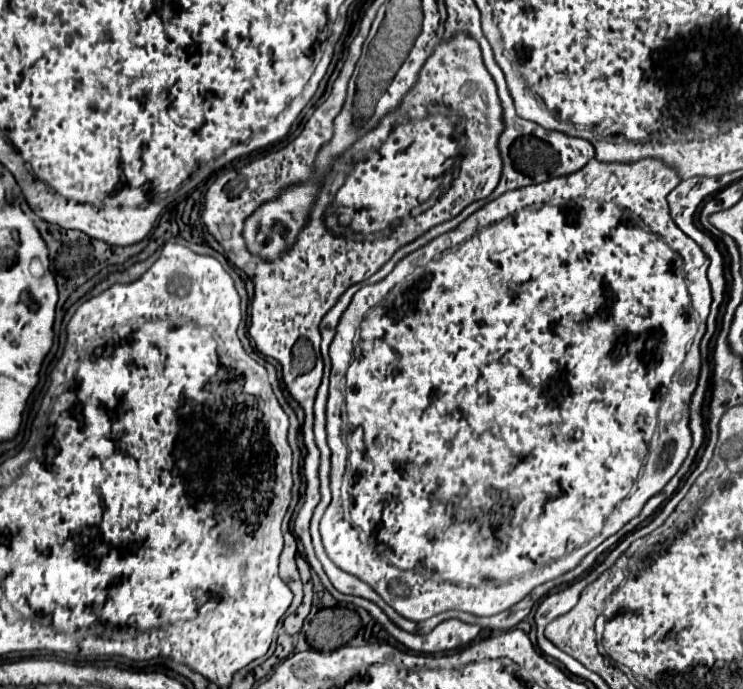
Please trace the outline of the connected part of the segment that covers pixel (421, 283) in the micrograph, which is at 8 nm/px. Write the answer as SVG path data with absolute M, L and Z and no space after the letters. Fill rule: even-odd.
M592 159L580 171L574 171L570 175L562 175L562 177L554 177L538 185L506 191L498 199L486 203L476 213L472 213L456 229L444 235L438 235L436 239L428 241L424 247L400 259L396 267L392 269L392 273L388 273L382 281L374 285L364 285L352 297L348 309L342 313L336 325L338 329L330 345L332 375L330 375L330 397L326 405L326 413L328 413L326 429L328 429L328 445L332 449L332 473L330 473L332 503L328 505L320 521L320 535L322 535L324 549L328 557L336 563L336 567L368 583L402 617L420 623L444 611L494 615L516 605L534 587L572 571L594 547L598 547L610 535L620 531L630 519L636 517L636 513L648 503L650 497L662 491L662 487L672 479L672 475L682 465L684 457L688 455L690 441L692 441L690 429L688 429L688 399L697 387L701 369L699 344L706 331L706 321L704 321L702 333L700 337L696 337L696 331L700 325L698 317L707 319L712 295L707 279L707 269L710 265L708 257L690 237L686 237L674 225L668 213L666 195L678 181L680 179L676 177L674 169L662 165L660 161L636 161L630 165L622 165L622 163L602 163L598 159ZM692 285L698 285L698 293L694 289L694 295L692 295L692 289L688 293L688 287ZM346 469L350 469L348 477L352 483L342 486Z

